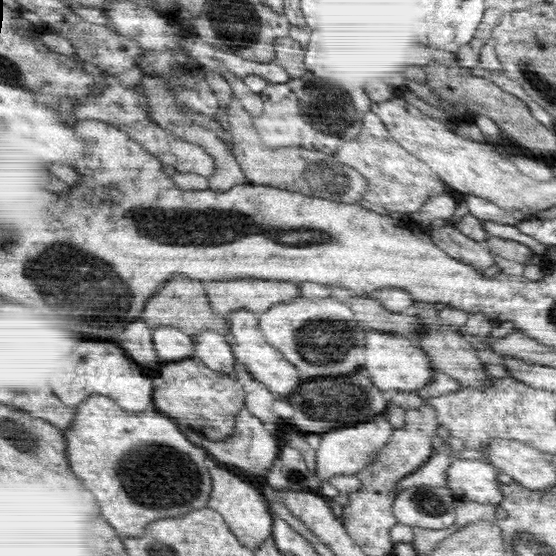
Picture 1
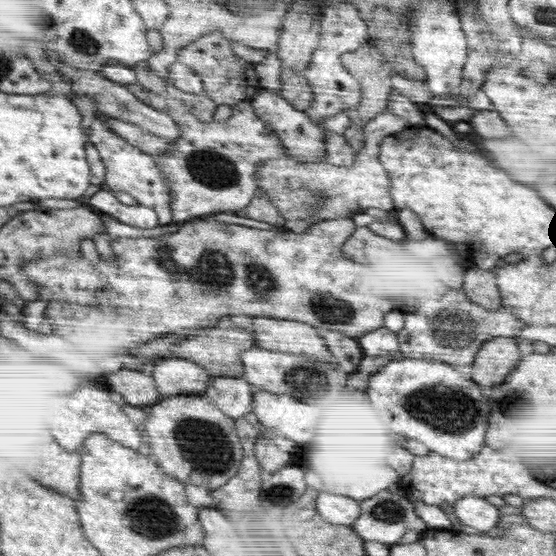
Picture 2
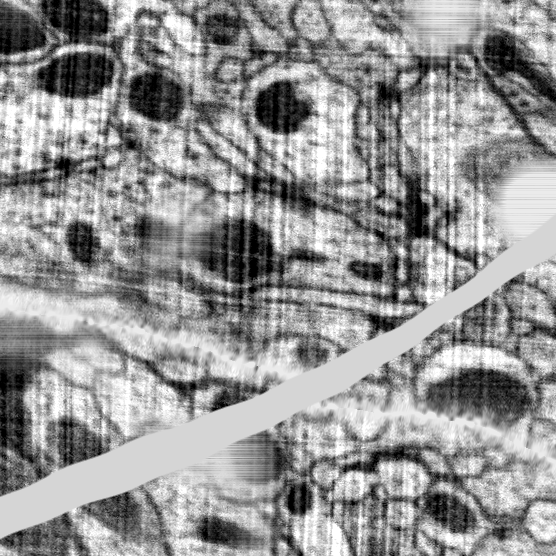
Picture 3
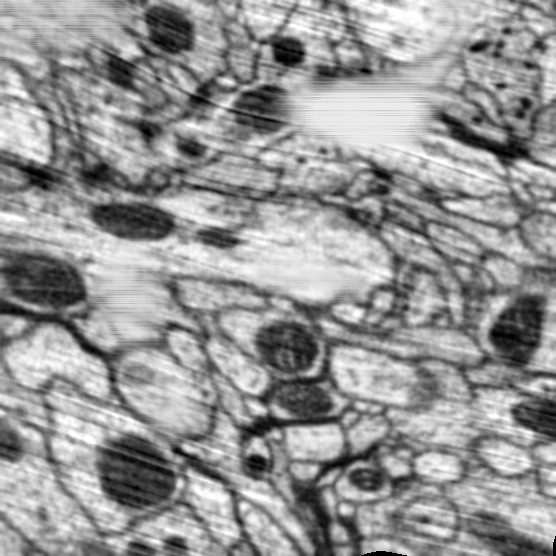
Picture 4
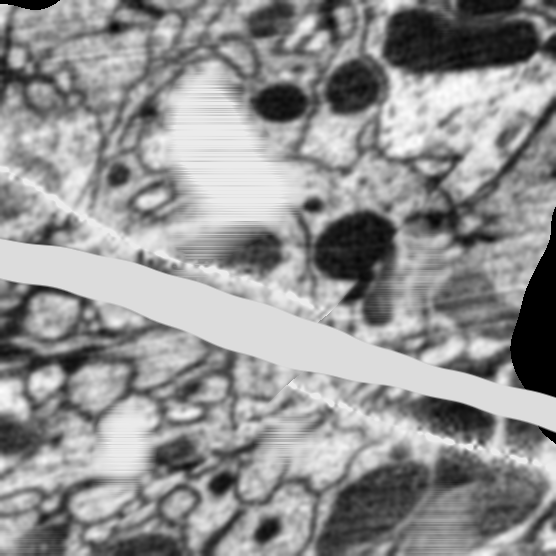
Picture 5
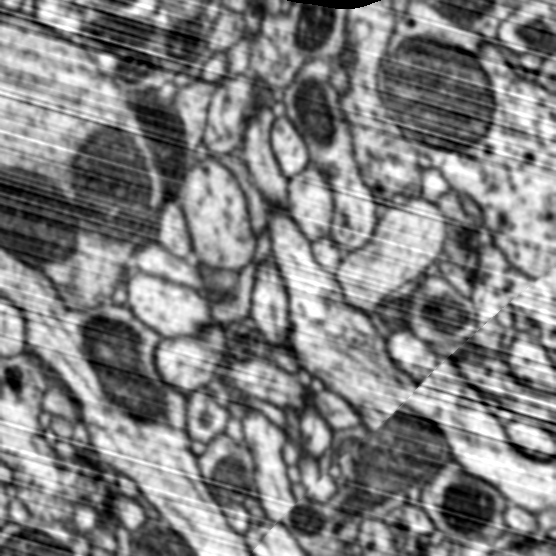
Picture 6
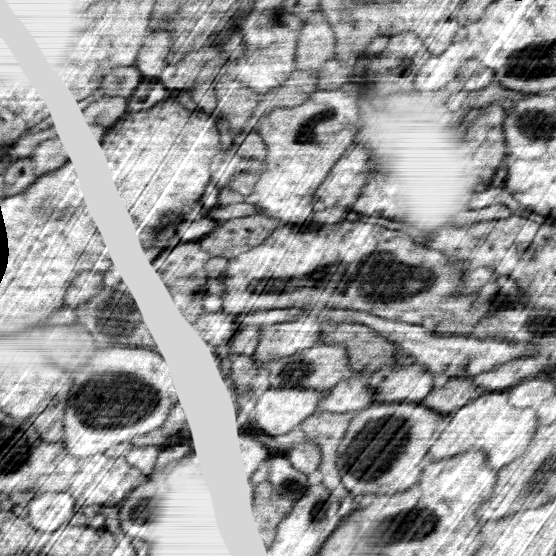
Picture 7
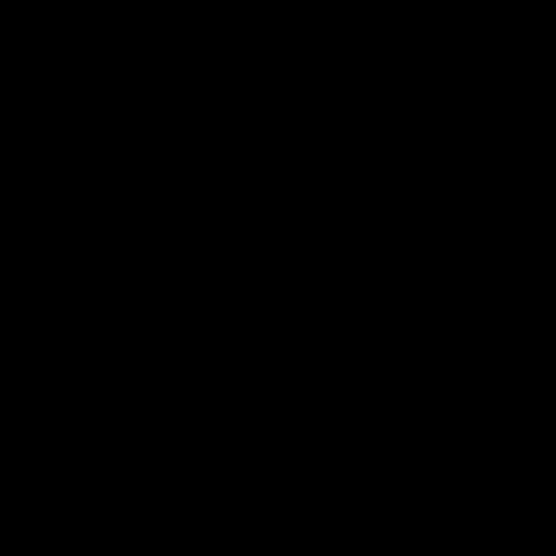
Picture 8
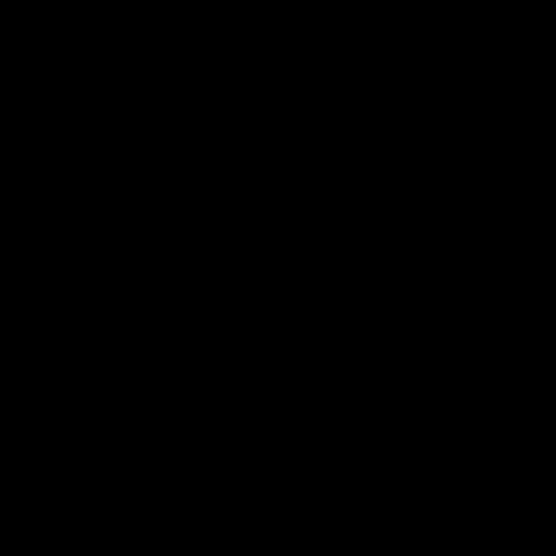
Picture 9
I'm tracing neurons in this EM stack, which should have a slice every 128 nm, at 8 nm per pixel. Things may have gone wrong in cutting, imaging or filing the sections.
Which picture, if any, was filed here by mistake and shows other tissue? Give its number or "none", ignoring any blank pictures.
6

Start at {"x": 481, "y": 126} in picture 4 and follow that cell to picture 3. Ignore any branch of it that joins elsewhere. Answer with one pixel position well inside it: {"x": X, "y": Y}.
{"x": 555, "y": 138}

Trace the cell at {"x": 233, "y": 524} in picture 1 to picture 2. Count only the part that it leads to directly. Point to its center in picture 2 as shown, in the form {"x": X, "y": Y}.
{"x": 220, "y": 538}

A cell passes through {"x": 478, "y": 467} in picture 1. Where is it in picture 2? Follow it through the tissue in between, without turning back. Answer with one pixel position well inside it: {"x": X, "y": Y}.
{"x": 484, "y": 516}

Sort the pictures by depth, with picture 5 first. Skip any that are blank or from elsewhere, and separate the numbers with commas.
5, 3, 7, 2, 4, 1

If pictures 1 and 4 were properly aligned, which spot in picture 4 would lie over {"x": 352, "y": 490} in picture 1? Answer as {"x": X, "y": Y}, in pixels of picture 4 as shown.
{"x": 305, "y": 473}

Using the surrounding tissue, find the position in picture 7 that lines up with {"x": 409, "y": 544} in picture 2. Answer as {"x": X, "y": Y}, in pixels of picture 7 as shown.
{"x": 129, "y": 541}

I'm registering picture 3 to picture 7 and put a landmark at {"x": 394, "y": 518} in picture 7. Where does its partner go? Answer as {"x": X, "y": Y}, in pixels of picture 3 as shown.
{"x": 227, "y": 519}

